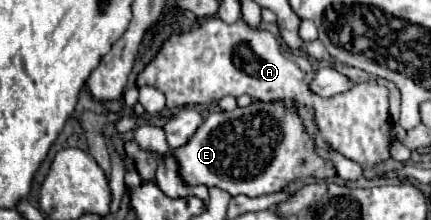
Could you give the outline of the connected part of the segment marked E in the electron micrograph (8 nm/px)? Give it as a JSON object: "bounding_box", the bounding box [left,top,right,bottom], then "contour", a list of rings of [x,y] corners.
{"bounding_box":[172,101,334,197],"contour":[[[254,101],[248,107],[236,107],[232,113],[220,111],[212,113],[194,133],[194,137],[180,149],[172,151],[178,159],[180,165],[180,175],[188,185],[206,185],[206,187],[220,187],[228,191],[232,197],[234,195],[248,195],[248,197],[258,197],[258,195],[270,195],[278,193],[284,185],[296,179],[304,177],[318,177],[318,179],[328,179],[334,177],[334,169],[330,163],[320,159],[314,153],[314,143],[304,131],[302,119],[292,113],[290,109],[284,107],[282,101],[272,101],[272,103],[262,103]]]}

